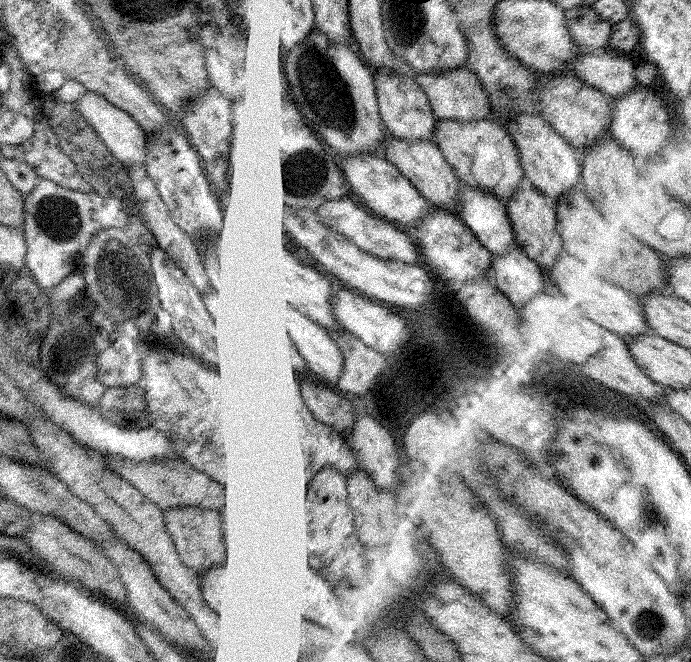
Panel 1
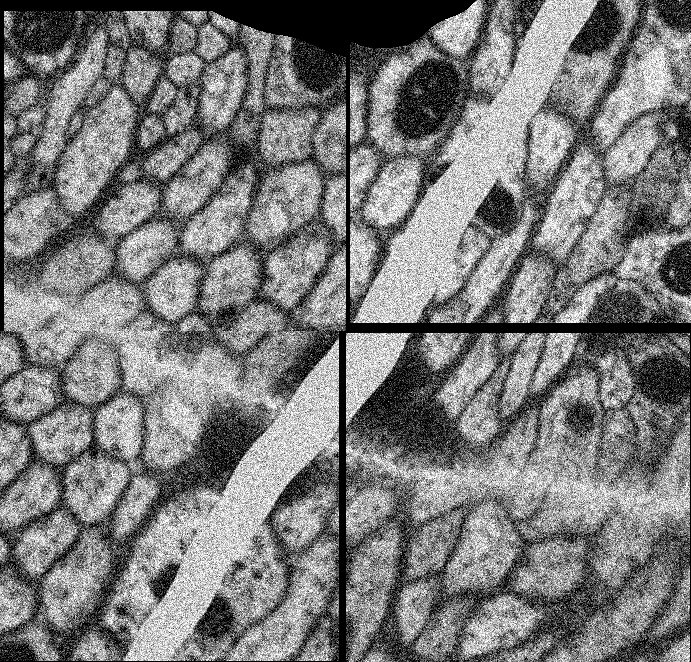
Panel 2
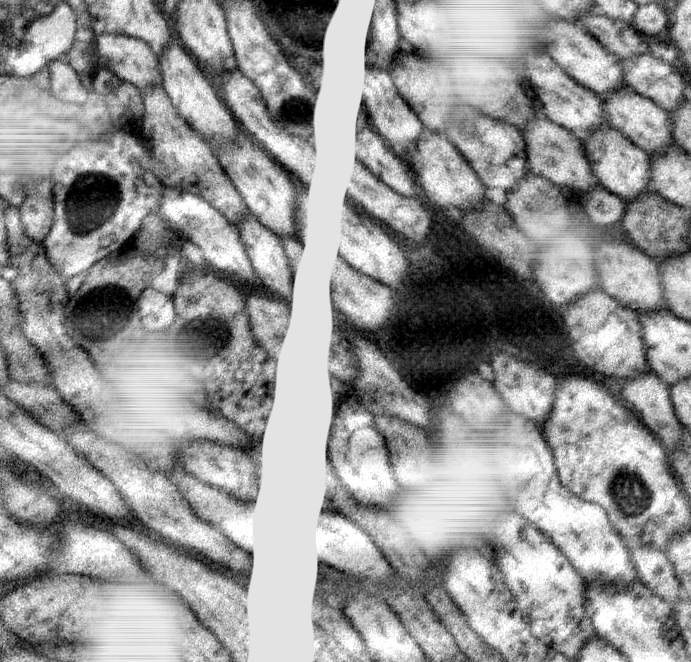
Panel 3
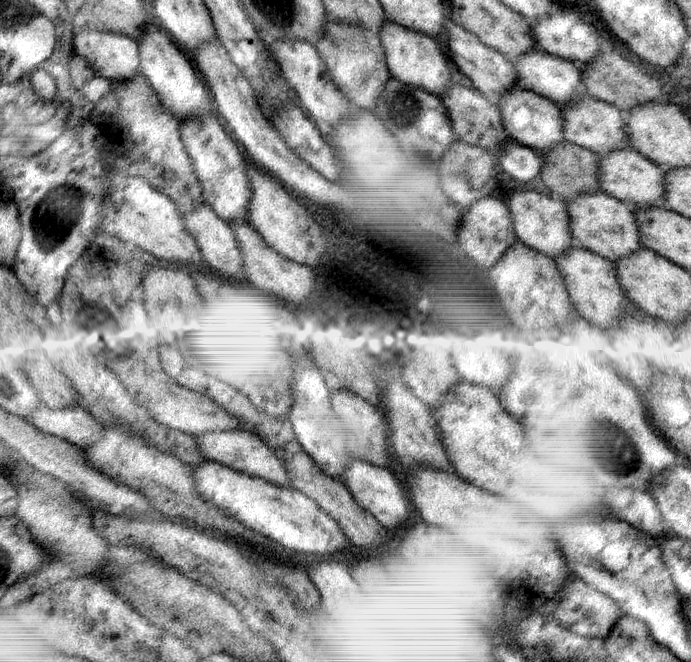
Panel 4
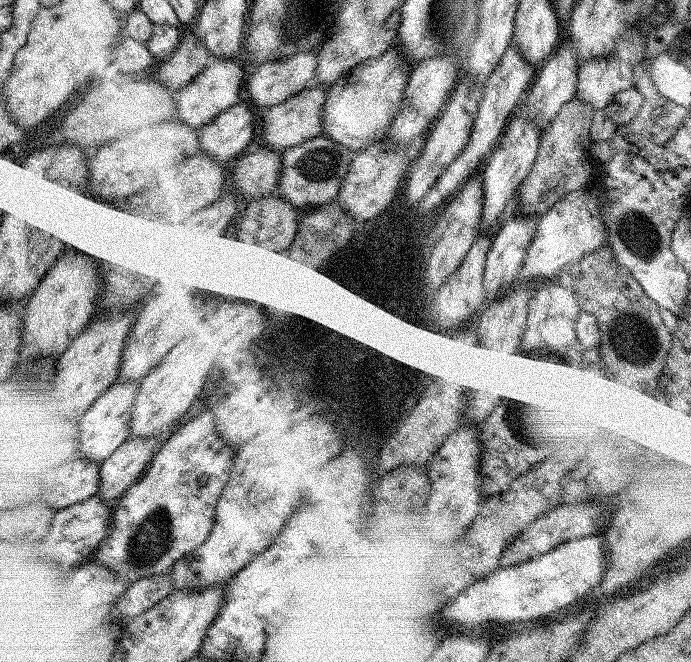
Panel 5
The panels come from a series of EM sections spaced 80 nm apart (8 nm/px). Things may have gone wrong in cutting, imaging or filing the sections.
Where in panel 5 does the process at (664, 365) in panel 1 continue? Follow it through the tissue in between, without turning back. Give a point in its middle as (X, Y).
(104, 424)

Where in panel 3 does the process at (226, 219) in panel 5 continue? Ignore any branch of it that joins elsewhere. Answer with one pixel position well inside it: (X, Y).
(605, 209)

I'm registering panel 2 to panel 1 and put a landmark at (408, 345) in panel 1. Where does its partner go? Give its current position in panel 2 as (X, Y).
(420, 428)

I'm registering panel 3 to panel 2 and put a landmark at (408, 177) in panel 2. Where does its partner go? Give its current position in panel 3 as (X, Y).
(381, 107)

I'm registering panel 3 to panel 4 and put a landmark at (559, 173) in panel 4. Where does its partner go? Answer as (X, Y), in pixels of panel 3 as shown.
(636, 215)

